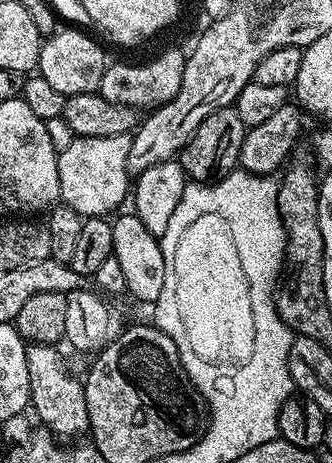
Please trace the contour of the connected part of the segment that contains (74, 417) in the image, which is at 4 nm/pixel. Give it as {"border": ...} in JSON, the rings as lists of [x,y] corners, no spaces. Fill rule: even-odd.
{"border":[[[34,342],[28,343],[27,358],[29,370],[29,382],[31,383],[31,398],[30,407],[39,415],[40,425],[45,426],[46,431],[54,434],[59,438],[67,438],[63,436],[75,436],[71,438],[79,438],[89,429],[89,410],[85,406],[85,390],[83,389],[83,380],[80,377],[75,377],[73,373],[67,369],[67,364],[63,361],[63,356],[58,351],[60,350],[54,344],[37,344]]]}

